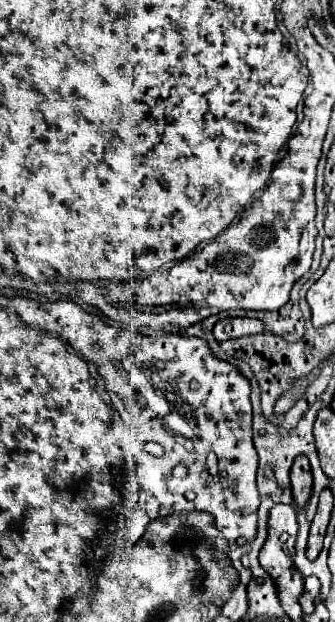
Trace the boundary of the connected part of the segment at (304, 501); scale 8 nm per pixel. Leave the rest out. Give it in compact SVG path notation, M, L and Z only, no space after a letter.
M304 455L296 457L290 469L290 481L292 481L292 495L294 495L296 507L306 507L312 495L312 471Z

